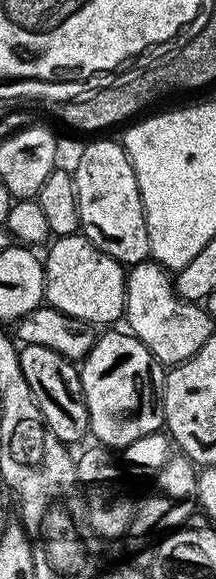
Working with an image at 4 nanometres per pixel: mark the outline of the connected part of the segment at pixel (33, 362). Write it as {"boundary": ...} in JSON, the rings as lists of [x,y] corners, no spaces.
{"boundary":[[[24,344],[19,348],[21,374],[33,392],[33,398],[43,415],[43,423],[50,435],[56,436],[68,446],[74,446],[89,432],[87,407],[83,397],[83,387],[79,381],[79,368],[55,350],[46,346]]]}

